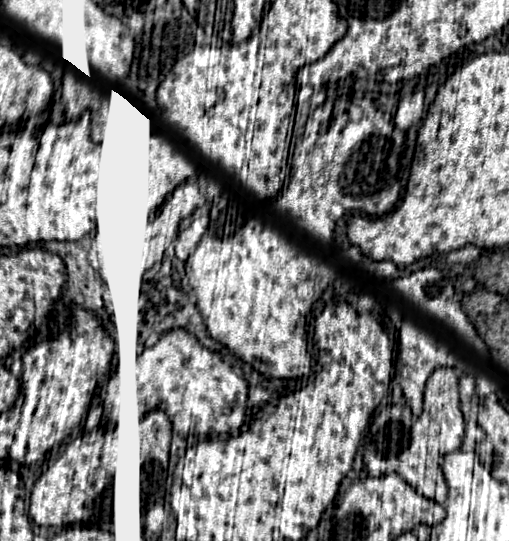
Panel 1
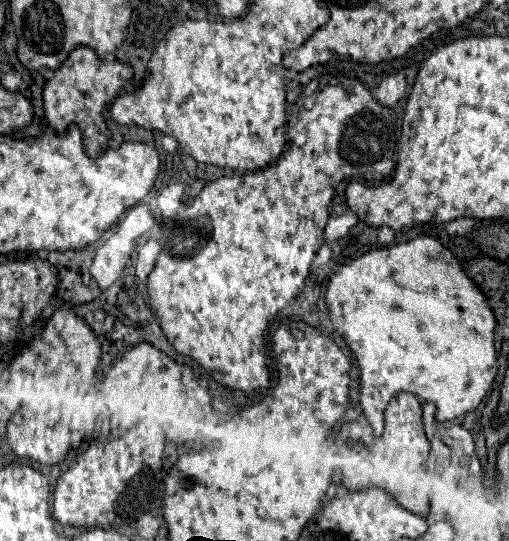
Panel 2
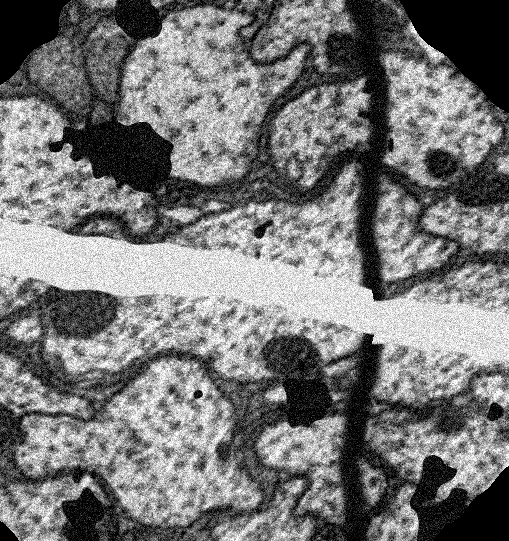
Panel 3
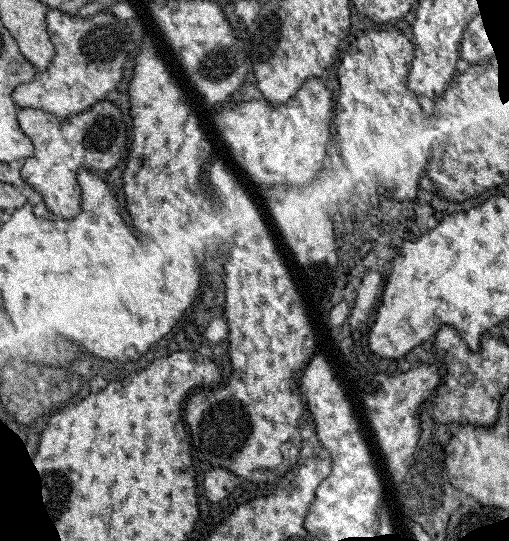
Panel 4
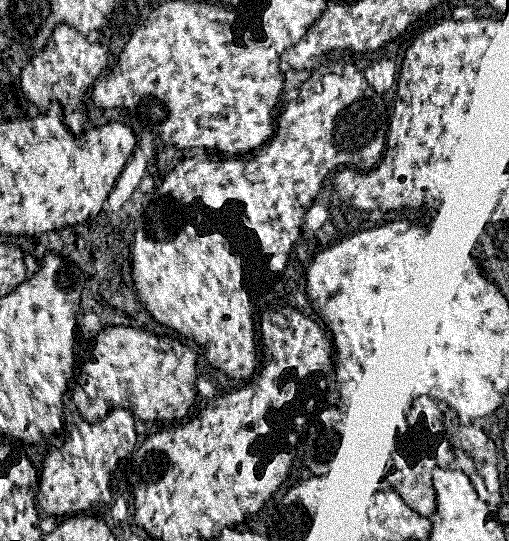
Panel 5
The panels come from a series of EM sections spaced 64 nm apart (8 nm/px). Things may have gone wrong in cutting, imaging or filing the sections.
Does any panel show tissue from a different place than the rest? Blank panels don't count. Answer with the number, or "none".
none

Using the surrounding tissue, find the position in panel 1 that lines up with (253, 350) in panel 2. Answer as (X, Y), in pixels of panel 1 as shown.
(295, 334)

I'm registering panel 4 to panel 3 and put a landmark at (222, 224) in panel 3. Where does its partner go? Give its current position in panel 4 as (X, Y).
(237, 300)

